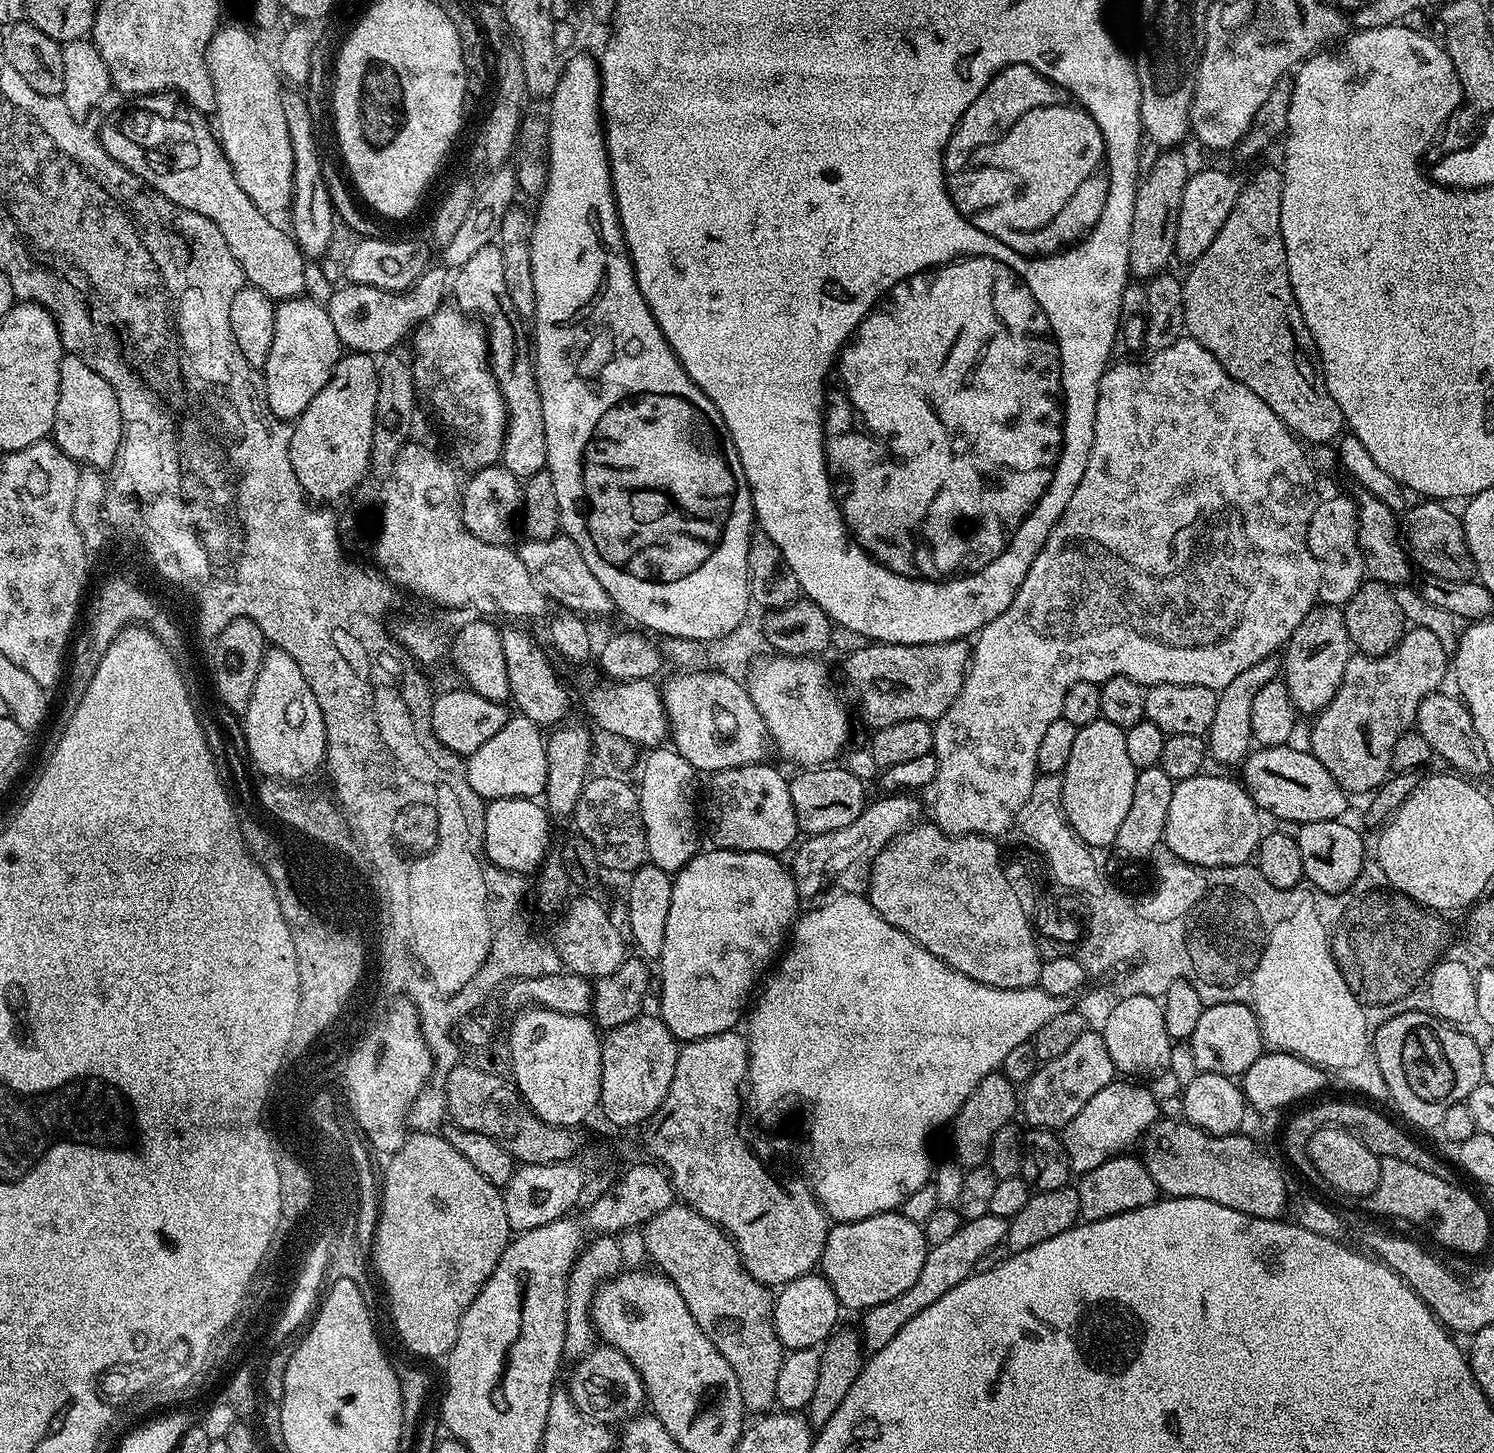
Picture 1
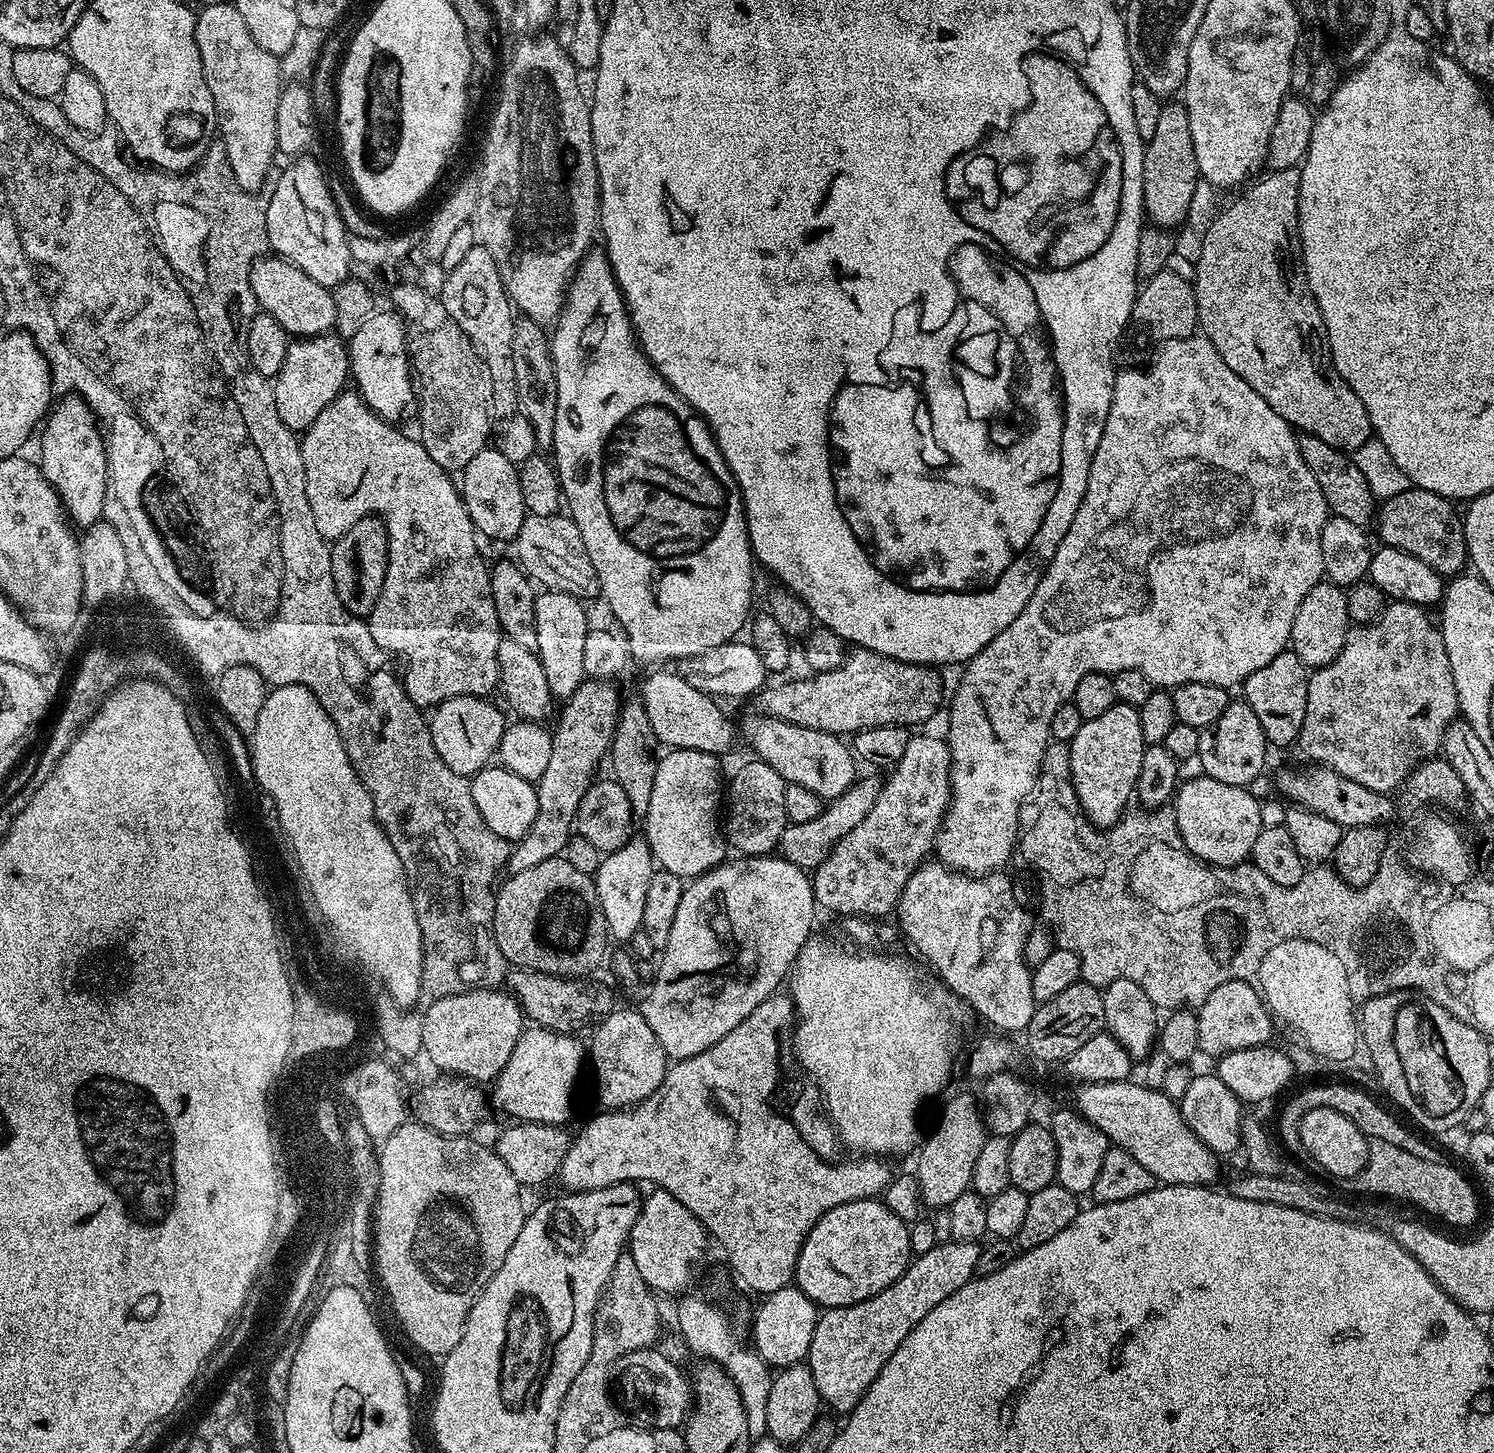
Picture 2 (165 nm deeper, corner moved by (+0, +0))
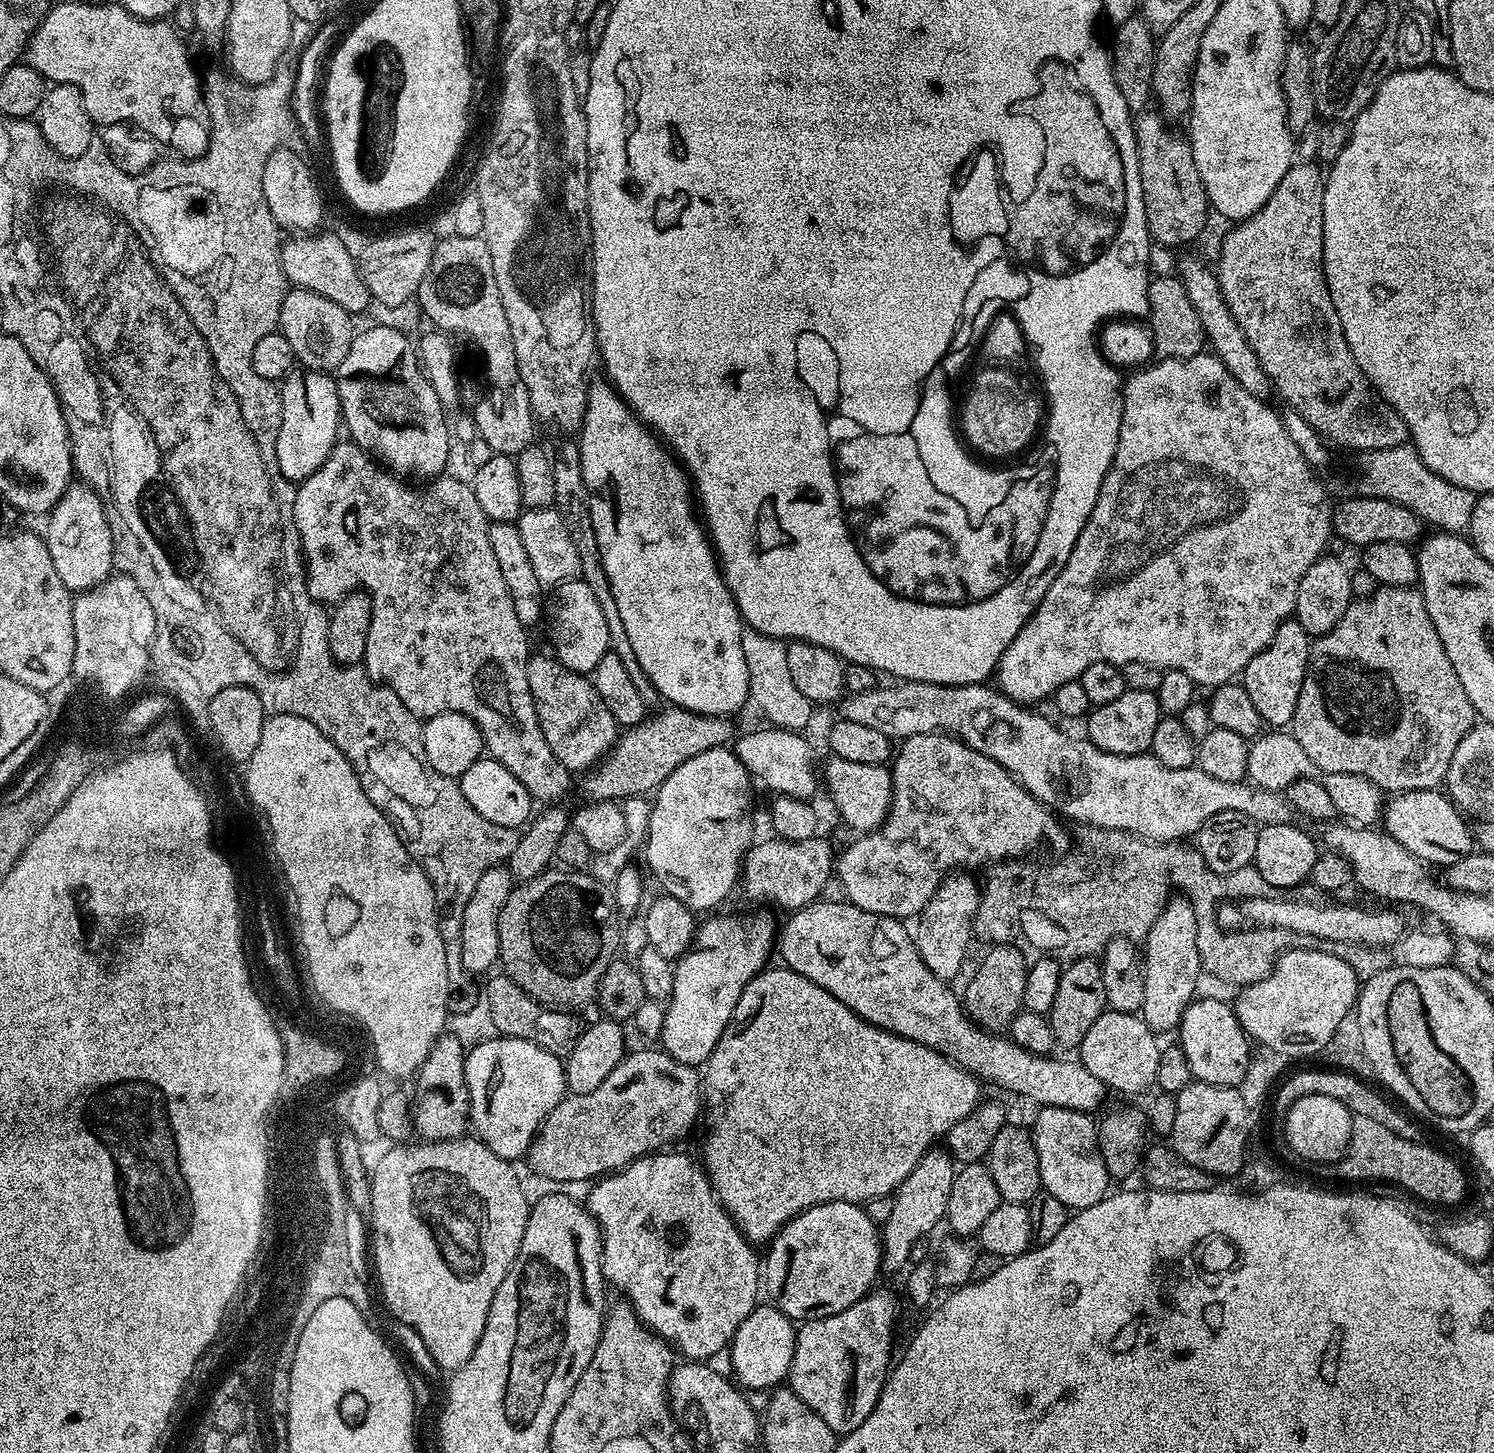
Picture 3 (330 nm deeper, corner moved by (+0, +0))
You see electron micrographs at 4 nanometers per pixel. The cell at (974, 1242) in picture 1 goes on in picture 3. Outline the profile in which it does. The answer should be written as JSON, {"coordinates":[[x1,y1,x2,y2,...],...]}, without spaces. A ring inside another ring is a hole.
{"coordinates":[[873,1290,868,1295,863,1296,858,1302,854,1302,854,1306,846,1306,846,1310,842,1310,838,1314,827,1316,826,1318,818,1318,817,1320,805,1320,797,1327,796,1341,794,1342,794,1358,790,1362,790,1370,788,1371,788,1379,786,1381,787,1387,791,1388,794,1394,798,1394,798,1398,802,1398,802,1402,806,1402,806,1406,810,1406,810,1410,814,1410,814,1414,818,1414,818,1418,822,1418,822,1422,826,1422,826,1426,830,1426,830,1430,834,1430,837,1437,858,1430,858,1426,862,1426,862,1422,866,1422,866,1418,870,1418,870,1414,880,1397,880,1391,884,1388,884,1382,887,1380,889,1371,894,1363,892,1343,896,1340,896,1323,899,1320,900,1304,896,1301,895,1294]]}

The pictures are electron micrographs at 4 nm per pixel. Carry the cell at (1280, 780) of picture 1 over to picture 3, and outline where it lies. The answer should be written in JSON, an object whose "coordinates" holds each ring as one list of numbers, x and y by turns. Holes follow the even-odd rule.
{"coordinates":[[1431,788,1393,795,1382,809,1383,831,1394,838,1398,846,1428,866,1447,866,1473,851,1473,829,1467,822,1460,809,1443,791]]}

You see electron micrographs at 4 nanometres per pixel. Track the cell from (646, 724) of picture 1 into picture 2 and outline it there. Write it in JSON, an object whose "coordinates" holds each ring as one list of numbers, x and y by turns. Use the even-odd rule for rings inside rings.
{"coordinates":[[656,670,652,677,645,682,644,688,639,689,640,696,644,699,646,714,649,715,650,726,652,727,653,737,657,741,660,740,665,745,665,749,685,748,686,750,702,750,703,752,711,752,713,754,721,754,732,744,732,732,734,736,734,724,724,717,724,712,719,708,717,701,713,697,708,696,705,692,694,690,694,686,690,686,690,682,686,682,686,678,680,676,679,671,660,672,664,670]]}

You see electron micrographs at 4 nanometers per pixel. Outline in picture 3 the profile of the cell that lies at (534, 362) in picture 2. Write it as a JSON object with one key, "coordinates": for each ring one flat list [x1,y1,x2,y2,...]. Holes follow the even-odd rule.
{"coordinates":[[575,443,564,444,560,448,559,456,553,459,554,466,554,507,560,513,562,522,566,522,566,530,570,530,570,538,574,541,574,550,578,550,578,562,580,563,579,579,584,580,590,586,591,593,602,608,603,617,609,631,611,651,622,658,622,666,630,673,634,686,638,688,638,694,644,705,648,708,661,701,661,695,652,685,650,678,638,666,638,658,634,658,634,650,630,647,630,638,626,638,626,625,622,623,622,617,618,615,618,606,614,603,614,590,610,590,610,578,606,578,606,570,602,566,602,554,598,550,598,538,594,538,594,526,590,522,588,513,588,495,586,494,586,482,582,482,582,468,580,466,580,450]]}

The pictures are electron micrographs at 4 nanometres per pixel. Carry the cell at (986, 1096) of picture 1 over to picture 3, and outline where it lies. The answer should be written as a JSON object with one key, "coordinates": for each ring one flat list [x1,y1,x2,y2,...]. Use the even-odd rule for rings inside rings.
{"coordinates":[[929,1150,910,1170,910,1174,894,1193,894,1210,882,1225,880,1246,882,1249,882,1268,885,1273,896,1272,910,1261,910,1246,925,1239,936,1228,936,1223,948,1215,950,1186,954,1186,958,1168,947,1151]]}

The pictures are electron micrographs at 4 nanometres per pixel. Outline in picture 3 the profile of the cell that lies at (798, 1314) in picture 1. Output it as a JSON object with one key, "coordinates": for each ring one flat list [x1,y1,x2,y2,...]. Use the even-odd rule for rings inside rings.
{"coordinates":[[771,1302,757,1303,746,1322,738,1326,730,1345,732,1374,737,1383,746,1390,772,1390,783,1385,794,1358,796,1330,797,1325,781,1308]]}

